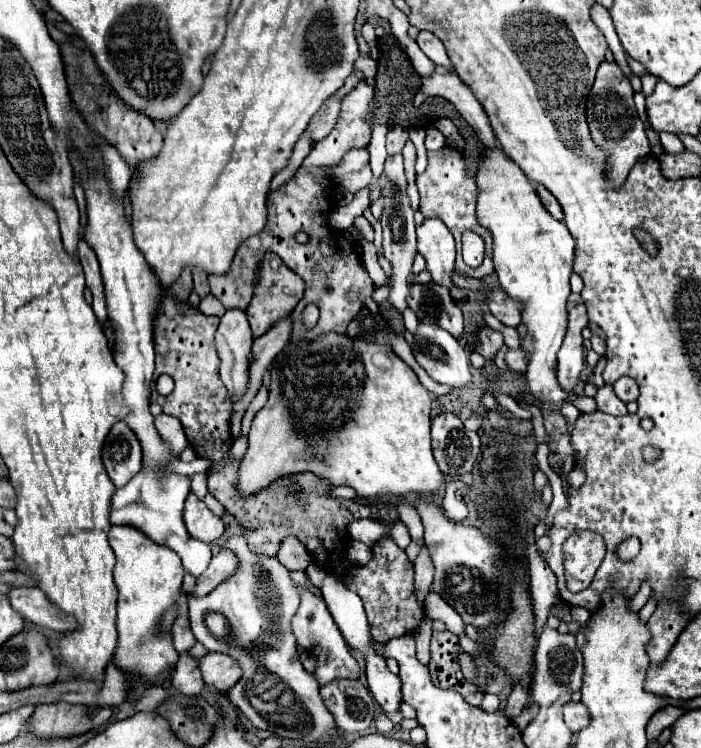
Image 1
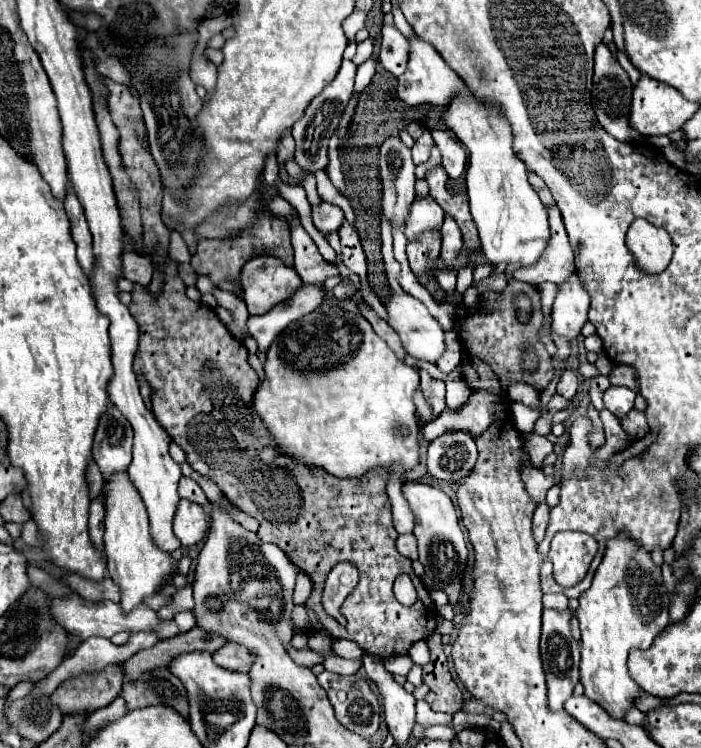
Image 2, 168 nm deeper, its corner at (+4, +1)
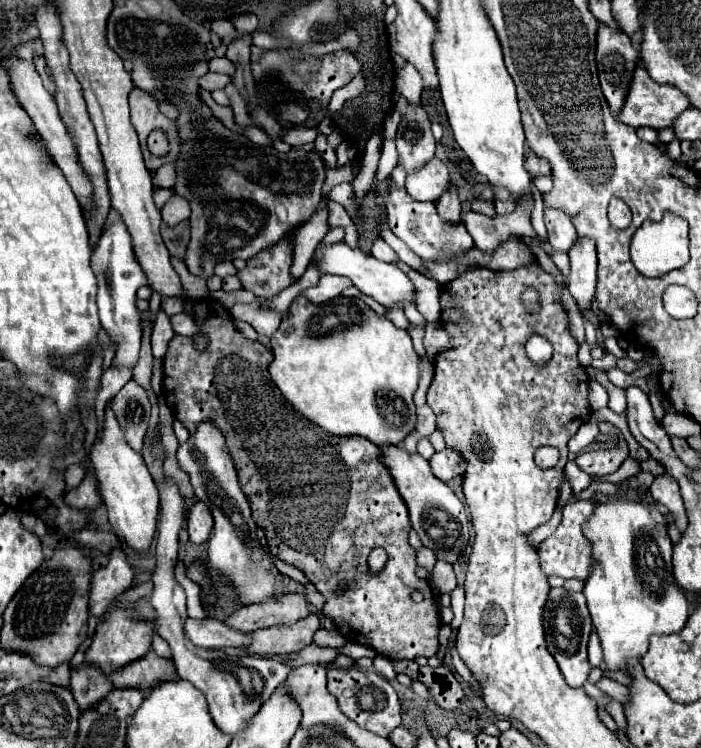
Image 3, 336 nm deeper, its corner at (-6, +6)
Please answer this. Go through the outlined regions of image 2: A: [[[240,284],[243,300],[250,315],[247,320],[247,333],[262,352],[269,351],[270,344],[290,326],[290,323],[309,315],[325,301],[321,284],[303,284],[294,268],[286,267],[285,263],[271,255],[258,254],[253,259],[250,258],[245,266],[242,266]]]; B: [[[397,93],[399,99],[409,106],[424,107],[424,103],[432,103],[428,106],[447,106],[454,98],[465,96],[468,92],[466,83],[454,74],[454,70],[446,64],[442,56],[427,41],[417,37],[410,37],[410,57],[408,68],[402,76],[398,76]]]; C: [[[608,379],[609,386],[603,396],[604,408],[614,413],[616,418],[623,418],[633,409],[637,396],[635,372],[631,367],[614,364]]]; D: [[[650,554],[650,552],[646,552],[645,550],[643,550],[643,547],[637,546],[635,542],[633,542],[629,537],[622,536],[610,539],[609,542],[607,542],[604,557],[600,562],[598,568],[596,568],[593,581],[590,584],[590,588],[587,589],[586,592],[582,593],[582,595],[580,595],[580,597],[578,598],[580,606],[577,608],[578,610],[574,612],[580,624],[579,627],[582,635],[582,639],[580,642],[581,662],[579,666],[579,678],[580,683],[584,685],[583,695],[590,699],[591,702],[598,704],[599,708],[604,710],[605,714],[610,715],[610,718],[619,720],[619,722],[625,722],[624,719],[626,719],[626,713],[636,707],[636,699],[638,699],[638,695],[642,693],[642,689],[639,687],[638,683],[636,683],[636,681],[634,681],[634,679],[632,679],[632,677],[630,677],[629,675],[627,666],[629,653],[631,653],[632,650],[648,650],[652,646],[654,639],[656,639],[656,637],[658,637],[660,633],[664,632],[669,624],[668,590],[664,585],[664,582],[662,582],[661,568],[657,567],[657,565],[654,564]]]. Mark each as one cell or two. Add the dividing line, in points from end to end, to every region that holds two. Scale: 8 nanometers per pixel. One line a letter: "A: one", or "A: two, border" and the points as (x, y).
A: two, border (303, 284), (289, 298), (279, 302), (265, 313), (250, 316)
B: one
C: two, border (609, 386), (625, 385), (635, 391)
D: one

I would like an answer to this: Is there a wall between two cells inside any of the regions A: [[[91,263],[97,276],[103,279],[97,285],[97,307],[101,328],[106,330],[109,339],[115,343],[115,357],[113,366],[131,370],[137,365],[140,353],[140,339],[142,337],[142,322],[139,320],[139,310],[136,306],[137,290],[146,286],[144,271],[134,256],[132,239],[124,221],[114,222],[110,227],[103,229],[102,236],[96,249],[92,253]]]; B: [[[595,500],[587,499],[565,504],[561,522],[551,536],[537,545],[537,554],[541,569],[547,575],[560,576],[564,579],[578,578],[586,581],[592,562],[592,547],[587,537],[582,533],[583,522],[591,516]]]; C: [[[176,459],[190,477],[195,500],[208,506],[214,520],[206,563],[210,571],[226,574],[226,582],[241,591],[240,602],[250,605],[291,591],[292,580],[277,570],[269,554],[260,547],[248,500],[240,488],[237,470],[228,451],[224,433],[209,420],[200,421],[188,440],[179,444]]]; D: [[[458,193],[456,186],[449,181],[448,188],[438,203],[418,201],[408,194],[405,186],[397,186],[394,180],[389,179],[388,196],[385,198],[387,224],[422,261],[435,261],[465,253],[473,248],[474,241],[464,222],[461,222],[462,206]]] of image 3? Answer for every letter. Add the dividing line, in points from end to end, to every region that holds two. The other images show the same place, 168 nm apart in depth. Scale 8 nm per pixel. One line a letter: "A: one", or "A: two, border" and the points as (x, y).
A: one
B: one
C: one
D: two, border (437, 203), (436, 208), (442, 217), (460, 221)

